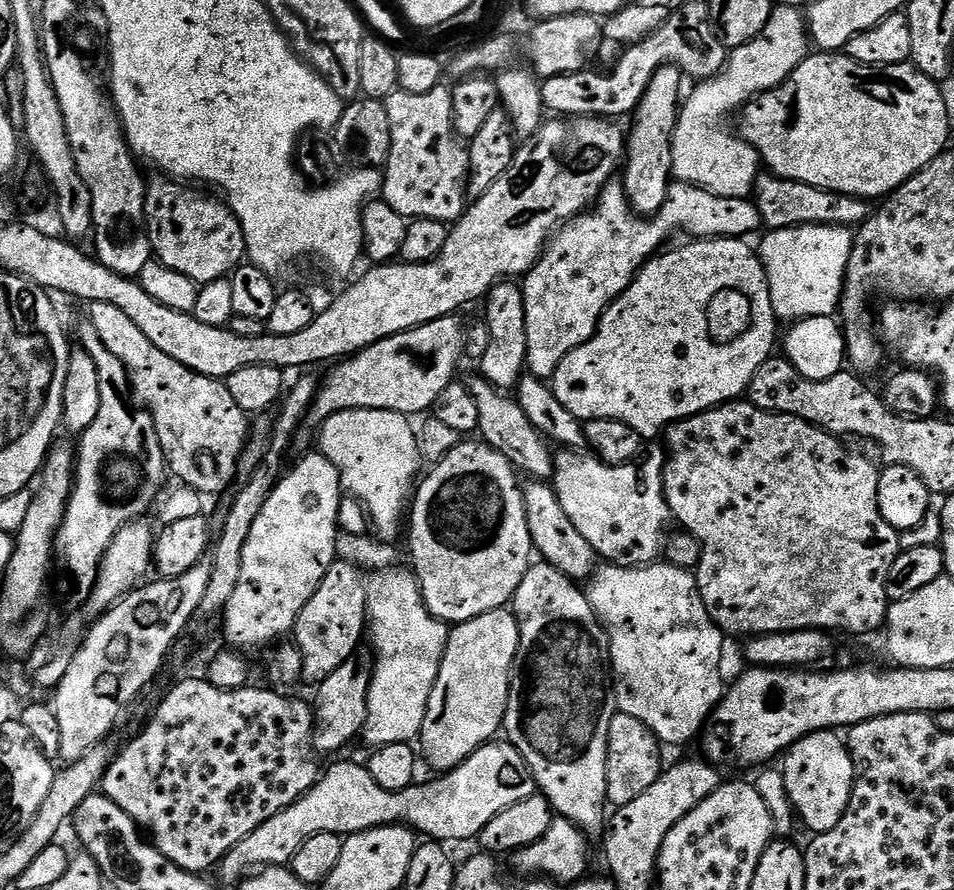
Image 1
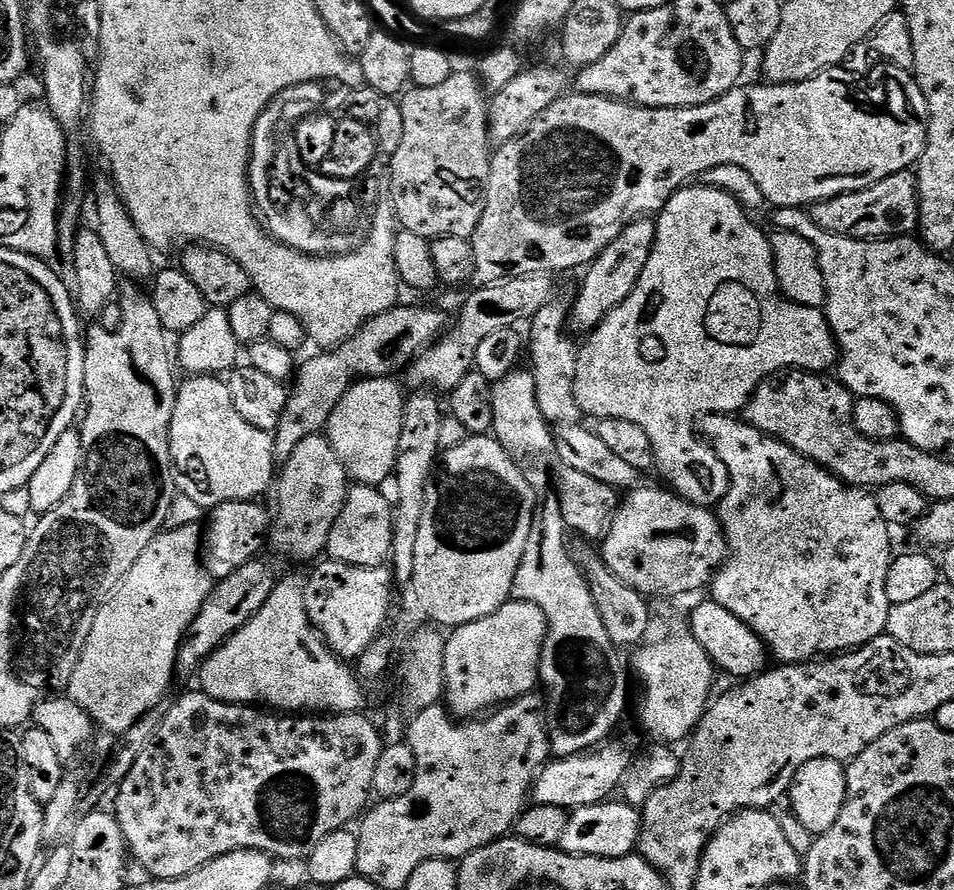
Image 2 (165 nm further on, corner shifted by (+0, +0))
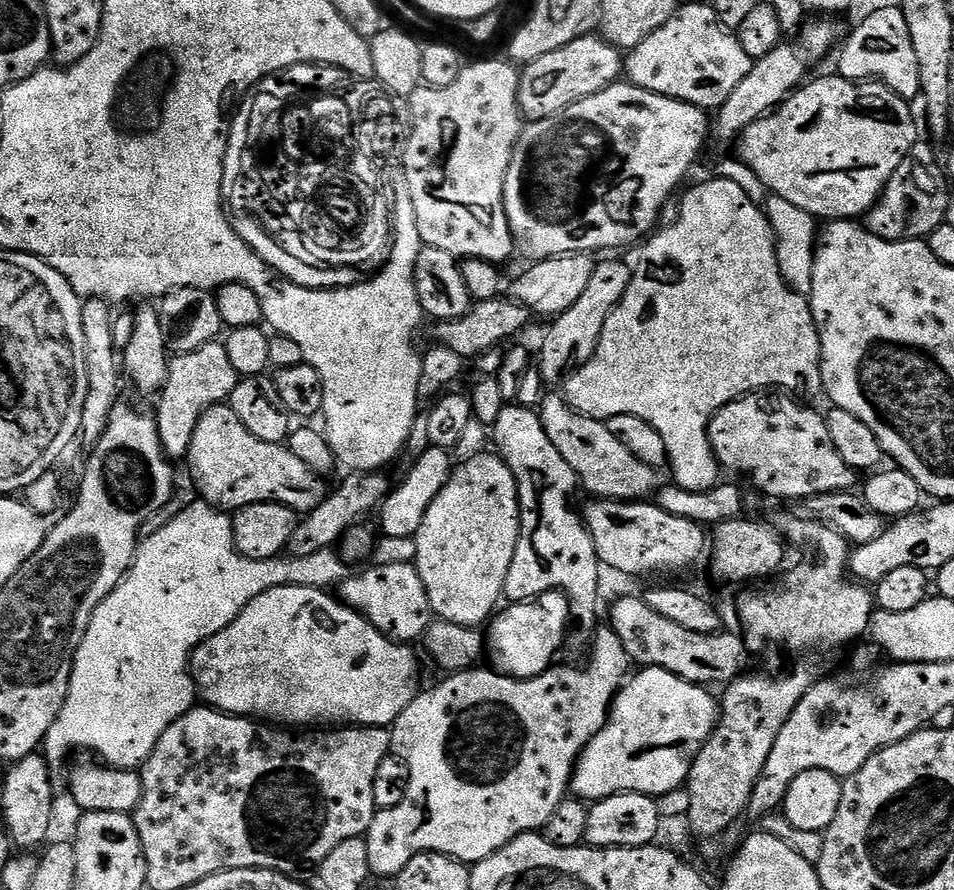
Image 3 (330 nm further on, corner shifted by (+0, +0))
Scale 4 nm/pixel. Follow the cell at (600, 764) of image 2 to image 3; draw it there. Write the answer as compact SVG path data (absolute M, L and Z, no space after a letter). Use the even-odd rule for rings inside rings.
M641 667L639 671L636 677L633 675L617 692L608 721L602 730L598 730L598 734L594 734L594 738L590 738L576 761L570 788L585 802L605 800L620 792L637 792L657 798L683 789L688 782L690 766L694 766L694 758L698 758L698 750L702 750L716 729L718 700L715 695L712 697L708 693L711 691L707 687L686 682L670 674L670 670Z

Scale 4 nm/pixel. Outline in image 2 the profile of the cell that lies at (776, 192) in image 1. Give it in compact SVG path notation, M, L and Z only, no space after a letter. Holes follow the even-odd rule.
M911 171L890 174L874 186L866 186L857 192L826 198L811 205L814 222L830 234L838 234L855 240L891 240L908 238L920 227L920 199L916 177Z

